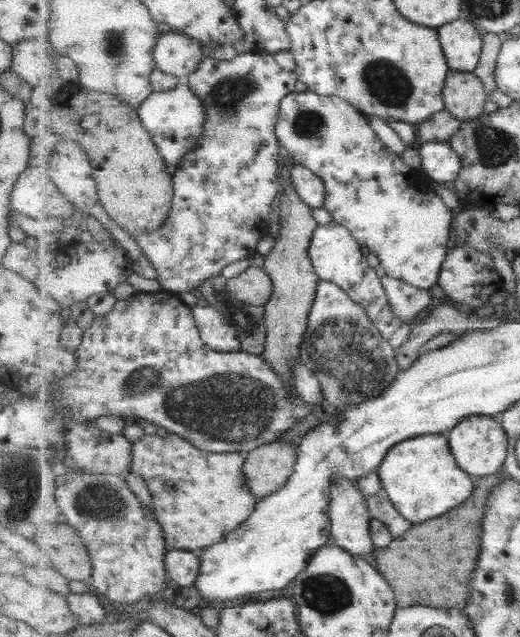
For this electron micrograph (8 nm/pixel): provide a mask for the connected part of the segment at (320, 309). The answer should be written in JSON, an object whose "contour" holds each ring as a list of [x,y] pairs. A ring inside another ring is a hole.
{"contour":[[[320,279],[315,302],[311,308],[309,316],[309,325],[306,332],[306,338],[314,336],[316,330],[314,328],[324,328],[326,324],[330,324],[336,318],[350,318],[350,320],[360,320],[360,324],[366,326],[366,308],[358,304],[347,293],[346,289],[332,281]]]}

